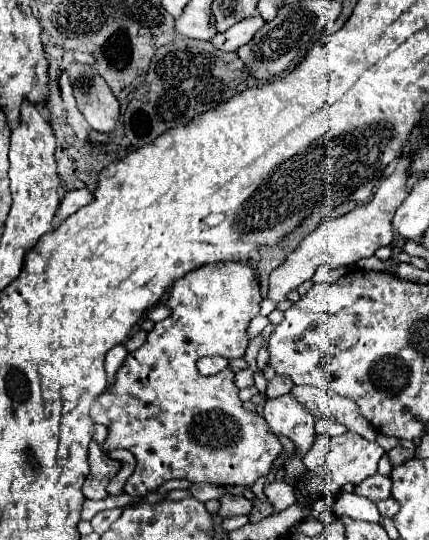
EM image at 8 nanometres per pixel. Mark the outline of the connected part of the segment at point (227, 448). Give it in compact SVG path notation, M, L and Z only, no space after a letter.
M215 263L215 265L203 265L203 267L199 267L199 269L191 271L191 273L187 273L183 279L179 279L179 281L173 283L171 293L169 293L169 299L167 299L167 307L171 309L171 315L169 315L167 319L155 323L153 331L151 331L149 337L147 337L147 341L145 341L137 351L131 351L131 353L127 355L127 359L123 361L123 365L121 365L121 367L117 369L117 373L115 373L115 383L113 383L111 387L107 387L105 393L103 393L101 397L97 397L97 399L93 401L91 413L89 413L91 419L93 419L93 423L101 423L101 425L105 425L105 427L109 429L109 437L107 437L107 441L103 443L103 449L117 449L117 447L121 447L121 449L129 449L129 451L135 455L137 465L135 465L135 471L133 471L133 475L127 479L127 485L125 485L125 491L127 491L129 495L141 495L141 497L145 497L145 491L151 493L151 491L159 489L159 487L161 487L165 481L169 481L169 479L187 479L187 481L191 481L191 483L213 483L213 485L223 485L223 487L227 487L227 485L245 485L245 487L249 487L249 485L253 485L259 477L265 477L265 475L269 473L271 463L279 457L279 453L283 451L283 445L279 443L279 439L277 439L275 435L271 435L271 431L267 429L267 421L265 421L261 415L251 413L251 411L247 411L247 409L243 407L243 401L241 401L239 395L237 395L239 389L237 389L235 383L233 383L233 371L231 371L231 369L223 369L223 371L217 373L217 375L203 377L203 375L197 371L197 365L195 365L197 359L201 359L205 356L218 355L228 360L243 357L245 349L247 349L247 343L249 343L249 339L247 339L247 327L249 327L251 319L259 313L261 301L263 301L263 299L261 299L259 281L257 281L257 277L255 277L255 271L253 271L249 265L245 265L245 263Z

